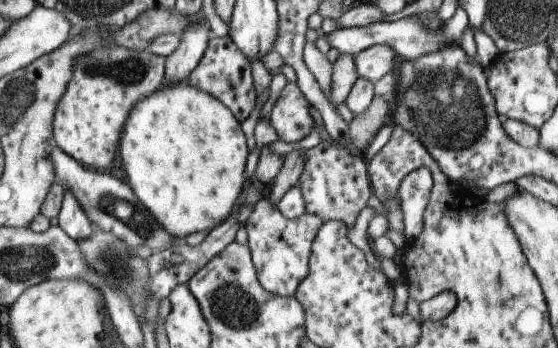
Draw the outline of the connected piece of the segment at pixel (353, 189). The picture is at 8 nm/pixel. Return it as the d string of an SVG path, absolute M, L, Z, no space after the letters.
M320 142L305 150L299 191L305 200L306 211L319 215L323 221L341 221L347 229L355 227L359 213L367 207L372 187L368 176L368 164L364 157L352 155L347 148L335 143Z

